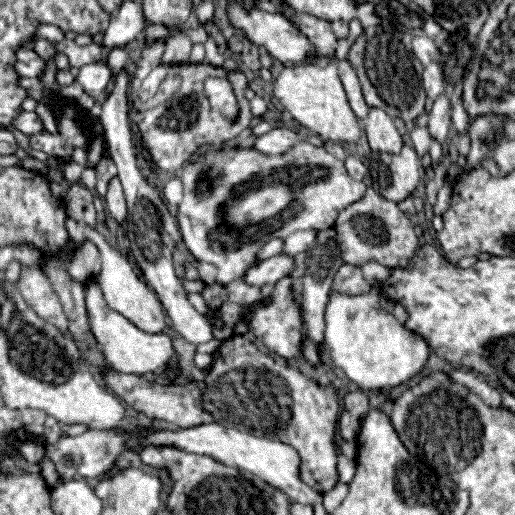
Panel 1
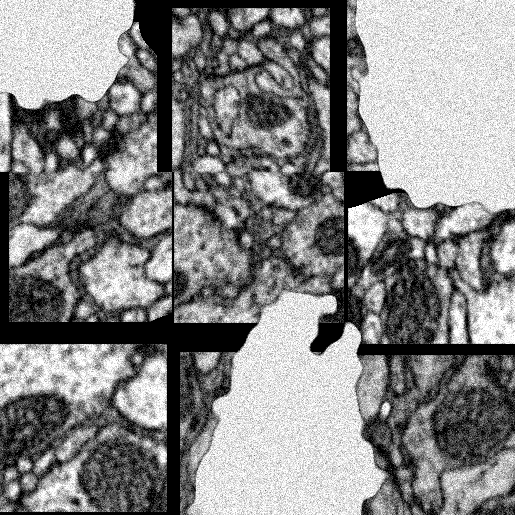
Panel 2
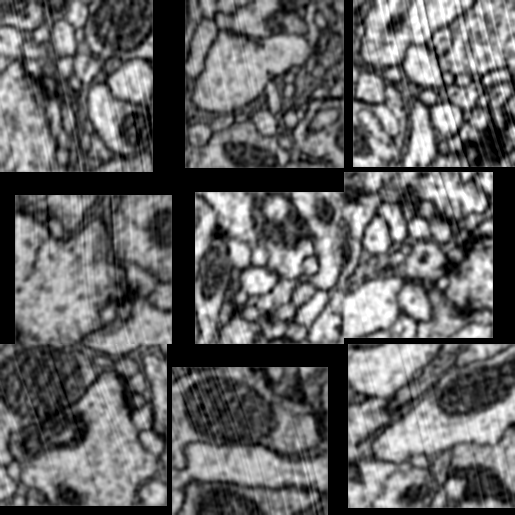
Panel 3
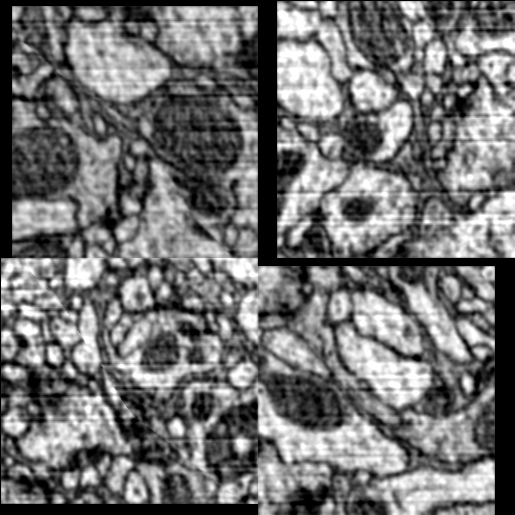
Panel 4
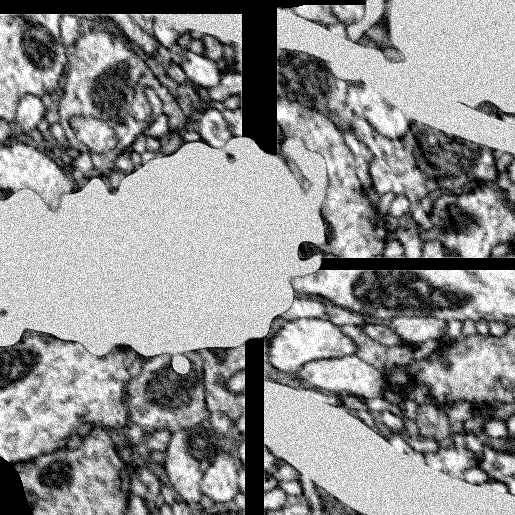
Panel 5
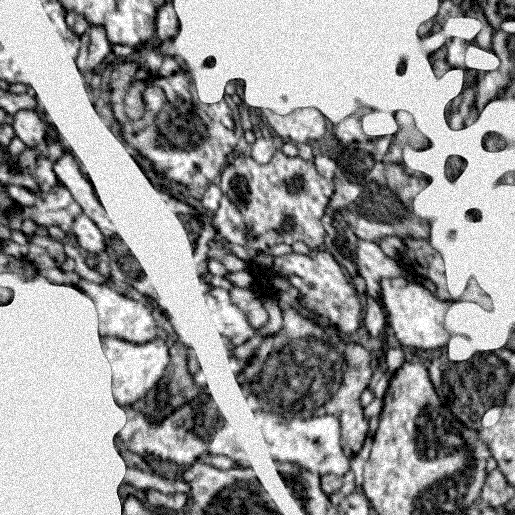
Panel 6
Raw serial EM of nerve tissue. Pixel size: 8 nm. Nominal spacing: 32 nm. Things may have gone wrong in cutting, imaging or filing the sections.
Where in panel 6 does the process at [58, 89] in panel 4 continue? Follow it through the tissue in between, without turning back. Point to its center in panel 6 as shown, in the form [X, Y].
[325, 287]

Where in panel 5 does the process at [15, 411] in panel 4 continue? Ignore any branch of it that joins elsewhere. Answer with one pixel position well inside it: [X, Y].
[512, 470]

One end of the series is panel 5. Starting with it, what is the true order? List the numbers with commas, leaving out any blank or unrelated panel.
5, 6, 2, 1, 3, 4

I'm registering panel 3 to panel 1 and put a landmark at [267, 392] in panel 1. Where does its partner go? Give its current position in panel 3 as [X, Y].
[210, 401]

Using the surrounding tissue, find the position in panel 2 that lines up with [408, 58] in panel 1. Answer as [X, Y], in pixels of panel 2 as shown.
[392, 302]

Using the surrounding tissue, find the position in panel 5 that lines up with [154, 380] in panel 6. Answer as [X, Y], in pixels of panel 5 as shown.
[275, 345]

